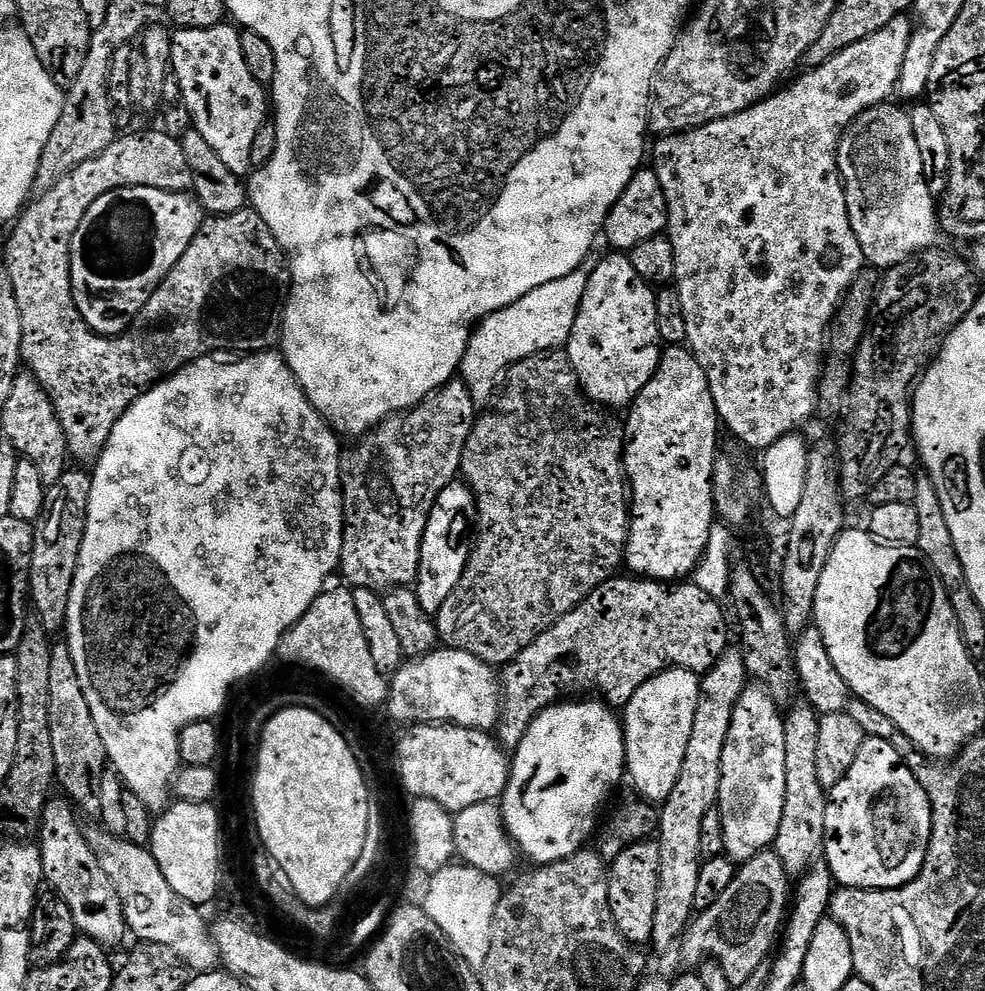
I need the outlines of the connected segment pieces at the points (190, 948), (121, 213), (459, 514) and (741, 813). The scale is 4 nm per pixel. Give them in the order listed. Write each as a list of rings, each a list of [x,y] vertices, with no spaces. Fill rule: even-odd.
[[[95,827],[87,829],[88,845],[90,850],[94,850],[94,854],[100,857],[102,870],[106,870],[106,874],[112,879],[116,893],[121,898],[126,897],[124,919],[134,936],[136,932],[135,939],[140,942],[170,946],[185,962],[191,961],[191,956],[196,956],[197,969],[215,969],[218,956],[211,935],[207,931],[200,932],[198,917],[188,916],[190,906],[170,890],[170,882],[166,882],[166,874],[162,874],[151,851],[127,839],[111,836],[103,827]]]
[[[115,188],[112,192],[102,194],[102,198],[98,198],[98,202],[94,202],[94,206],[90,206],[86,218],[82,218],[82,226],[78,226],[78,230],[72,236],[72,270],[70,275],[74,302],[78,306],[78,310],[84,313],[84,321],[92,327],[96,335],[116,338],[131,328],[132,321],[139,316],[146,306],[146,302],[150,302],[154,289],[168,277],[170,270],[174,270],[178,258],[182,258],[182,254],[186,254],[186,250],[194,242],[194,238],[200,235],[200,225],[205,223],[205,220],[206,213],[201,208],[199,200],[183,192],[169,192],[163,188]]]
[[[464,482],[445,486],[430,510],[420,551],[420,572],[416,575],[414,585],[415,603],[430,618],[442,610],[442,602],[450,598],[466,570],[468,558],[472,555],[476,519],[476,497]]]
[[[745,687],[744,695],[736,703],[730,734],[722,750],[718,813],[720,812],[720,824],[724,827],[724,848],[729,853],[724,852],[736,862],[747,862],[751,856],[757,856],[759,852],[775,845],[778,826],[782,822],[782,810],[786,806],[785,717],[776,703],[766,695],[763,687],[752,687]]]

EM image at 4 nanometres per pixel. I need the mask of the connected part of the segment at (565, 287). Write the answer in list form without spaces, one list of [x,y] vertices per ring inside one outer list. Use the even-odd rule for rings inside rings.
[[[589,254],[573,272],[566,274],[566,278],[548,280],[546,286],[532,288],[530,294],[518,298],[518,302],[507,304],[502,310],[490,313],[471,329],[466,354],[460,360],[459,375],[477,406],[484,406],[488,399],[491,401],[497,395],[498,385],[512,365],[567,345],[582,306],[582,294],[586,294],[586,282],[590,282],[596,261],[597,257]]]

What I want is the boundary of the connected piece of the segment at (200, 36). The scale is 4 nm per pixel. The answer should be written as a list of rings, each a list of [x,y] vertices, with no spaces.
[[[228,22],[213,28],[173,31],[170,72],[180,87],[182,103],[188,107],[191,127],[210,142],[214,154],[226,162],[226,170],[247,177],[247,172],[253,171],[252,151],[258,134],[270,120],[270,96],[246,67],[240,32]]]

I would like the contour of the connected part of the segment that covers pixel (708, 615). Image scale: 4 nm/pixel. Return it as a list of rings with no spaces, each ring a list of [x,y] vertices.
[[[613,578],[601,588],[595,588],[578,607],[567,612],[553,628],[547,628],[541,636],[534,638],[534,642],[530,642],[530,646],[526,646],[526,650],[517,654],[515,660],[503,669],[500,719],[494,729],[495,739],[501,748],[515,750],[519,746],[533,718],[545,708],[552,707],[557,699],[556,688],[560,692],[576,692],[583,684],[588,688],[597,688],[601,692],[599,695],[613,709],[620,710],[628,705],[630,698],[634,698],[637,690],[651,676],[668,671],[670,665],[703,674],[709,672],[729,651],[724,612],[716,605],[719,603],[695,582],[620,579]]]

